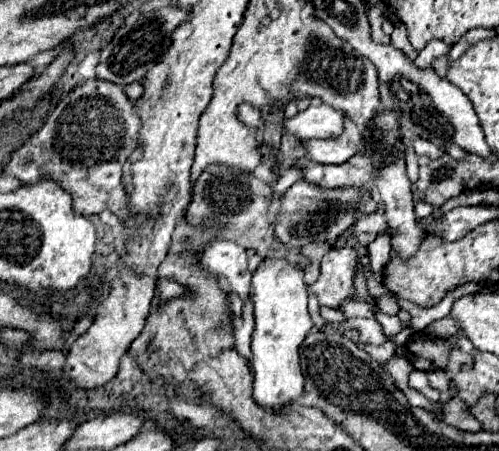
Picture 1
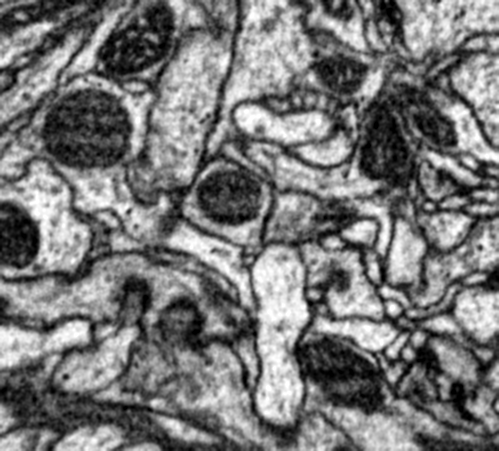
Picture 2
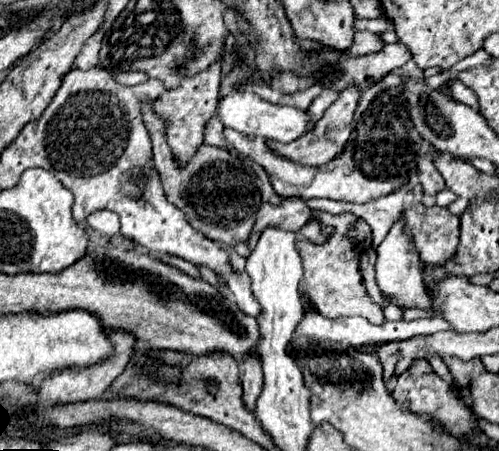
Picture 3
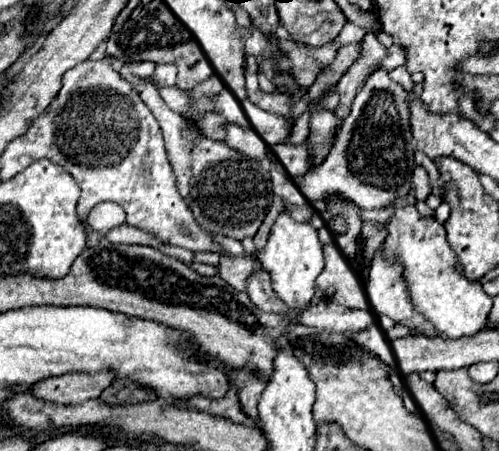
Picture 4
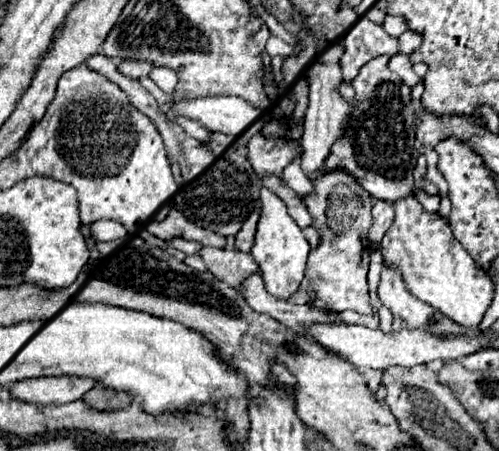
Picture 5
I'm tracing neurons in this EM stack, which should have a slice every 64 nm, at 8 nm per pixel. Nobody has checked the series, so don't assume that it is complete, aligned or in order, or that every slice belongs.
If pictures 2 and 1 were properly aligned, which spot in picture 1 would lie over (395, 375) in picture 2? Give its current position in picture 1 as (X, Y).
(396, 375)

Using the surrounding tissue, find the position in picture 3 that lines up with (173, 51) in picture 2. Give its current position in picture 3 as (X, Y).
(172, 46)

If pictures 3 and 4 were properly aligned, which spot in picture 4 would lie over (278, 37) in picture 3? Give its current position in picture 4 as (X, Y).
(274, 46)

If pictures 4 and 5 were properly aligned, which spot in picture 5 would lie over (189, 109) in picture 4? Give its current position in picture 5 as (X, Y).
(187, 120)

